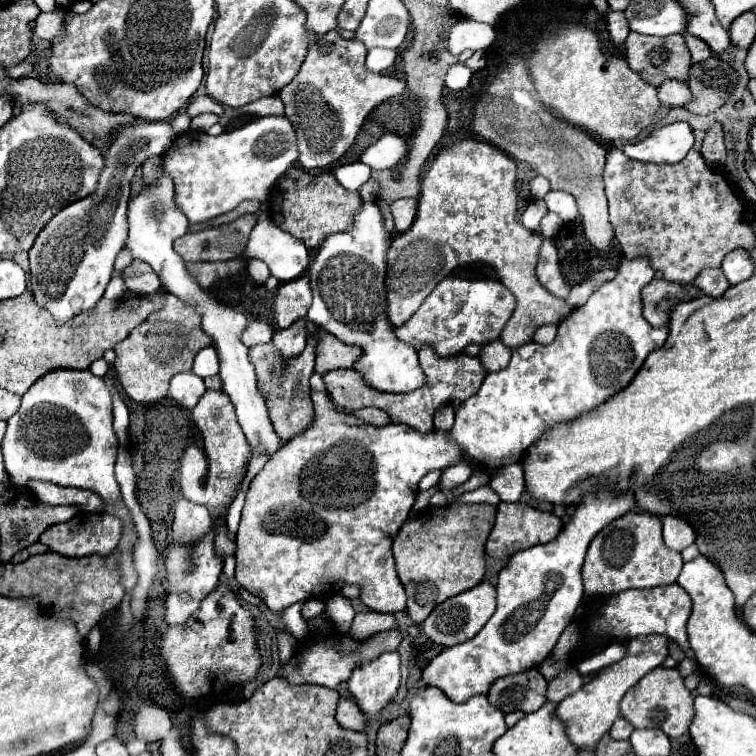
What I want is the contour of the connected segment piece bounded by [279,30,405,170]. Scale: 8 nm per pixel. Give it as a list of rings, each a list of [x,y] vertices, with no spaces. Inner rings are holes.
[[[337,30],[327,32],[319,42],[309,46],[299,74],[279,92],[285,104],[285,116],[297,132],[299,164],[303,170],[327,168],[337,162],[355,142],[367,114],[405,90],[403,80],[369,72],[365,68],[365,54],[367,50],[361,42],[345,40]]]

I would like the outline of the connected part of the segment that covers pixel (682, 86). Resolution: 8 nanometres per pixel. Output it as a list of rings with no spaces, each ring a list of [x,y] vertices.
[[[667,80],[659,88],[659,100],[671,108],[683,108],[691,98],[691,90],[685,82]]]

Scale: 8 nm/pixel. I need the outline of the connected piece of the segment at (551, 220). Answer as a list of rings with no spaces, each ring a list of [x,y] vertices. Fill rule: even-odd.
[[[547,212],[547,214],[543,216],[543,220],[541,220],[539,232],[541,232],[543,236],[547,236],[547,238],[553,238],[553,236],[559,232],[561,224],[563,224],[563,220],[561,220],[557,214],[553,214],[553,212]]]

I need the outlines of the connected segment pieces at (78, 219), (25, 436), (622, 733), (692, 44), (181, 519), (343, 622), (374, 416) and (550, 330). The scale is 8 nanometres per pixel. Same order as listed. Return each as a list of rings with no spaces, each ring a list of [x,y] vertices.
[[[143,122],[137,126],[121,126],[113,138],[99,188],[65,210],[59,210],[41,230],[29,250],[31,292],[39,306],[45,306],[57,320],[69,320],[79,312],[91,310],[103,296],[113,274],[113,262],[127,238],[127,202],[129,182],[149,156],[161,156],[173,144],[177,132],[167,122]]]
[[[57,368],[41,376],[25,394],[21,408],[7,420],[7,432],[1,442],[5,470],[11,482],[25,486],[29,480],[45,480],[59,486],[73,486],[91,490],[101,496],[105,506],[121,502],[119,484],[113,474],[117,456],[117,436],[113,432],[113,402],[103,378],[93,376],[89,370],[67,370]]]
[[[619,716],[619,718],[613,722],[613,726],[611,726],[611,730],[609,730],[609,736],[615,738],[615,740],[627,740],[627,738],[631,736],[631,732],[633,732],[633,726],[631,726],[623,716]]]
[[[685,34],[685,42],[687,42],[687,48],[689,48],[689,52],[691,52],[693,62],[703,62],[703,60],[707,60],[707,58],[713,56],[713,52],[709,50],[709,46],[707,46],[703,40]]]
[[[179,500],[175,506],[173,520],[173,544],[193,544],[199,542],[213,526],[213,520],[205,506],[193,504],[189,500]]]
[[[339,596],[331,598],[327,602],[327,610],[325,612],[329,614],[329,618],[333,620],[333,624],[335,624],[335,628],[339,632],[349,632],[353,616],[355,616],[355,610],[351,608],[351,604],[349,604],[347,598],[339,598]]]
[[[361,408],[359,412],[355,412],[355,416],[365,420],[367,424],[375,424],[375,426],[385,426],[385,424],[391,422],[389,416],[379,408]]]
[[[547,324],[547,326],[543,326],[543,328],[539,328],[537,332],[535,332],[535,342],[539,342],[539,344],[549,344],[549,342],[553,342],[555,340],[555,334],[557,334],[557,326],[553,326],[553,324]]]

